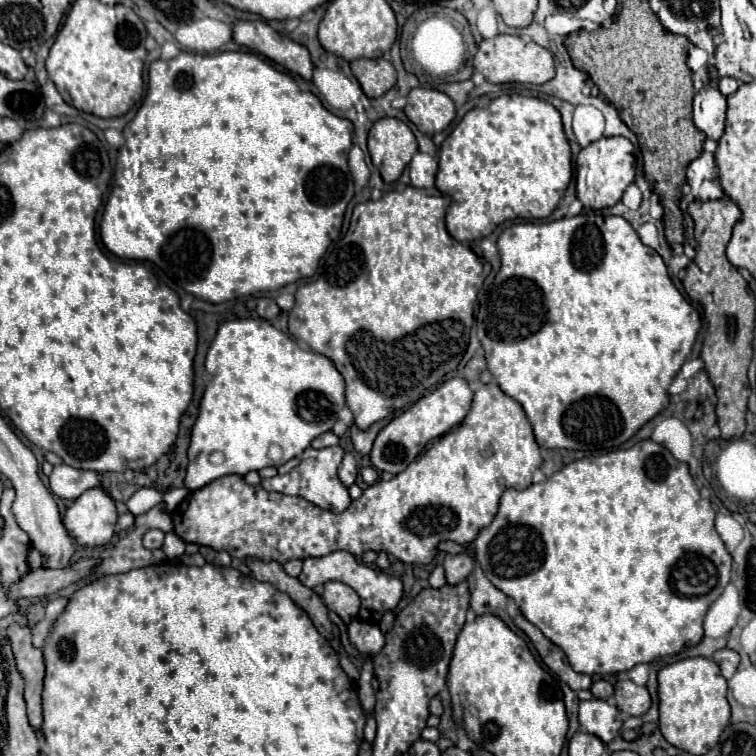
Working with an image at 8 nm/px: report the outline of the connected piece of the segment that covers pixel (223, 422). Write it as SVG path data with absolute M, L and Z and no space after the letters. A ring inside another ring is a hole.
M261 318L235 319L222 324L208 348L206 370L212 374L212 380L206 386L200 402L200 414L192 428L192 442L188 450L190 464L184 478L184 488L190 492L226 474L248 474L250 470L288 462L302 454L316 436L332 430L338 412L346 406L344 378L332 360L324 354L302 350L292 338ZM216 450L224 454L222 464L210 462L210 454Z

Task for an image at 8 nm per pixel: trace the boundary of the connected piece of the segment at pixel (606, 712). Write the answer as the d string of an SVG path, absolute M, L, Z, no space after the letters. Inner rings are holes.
M598 698L580 702L578 720L580 726L586 728L586 732L598 736L604 744L614 740L622 728L622 712L606 700Z

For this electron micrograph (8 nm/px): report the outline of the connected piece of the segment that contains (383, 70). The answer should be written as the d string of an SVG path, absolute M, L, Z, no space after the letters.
M362 58L362 60L354 60L350 66L352 66L352 74L360 82L368 98L380 98L396 84L396 70L384 58L376 58L376 60Z

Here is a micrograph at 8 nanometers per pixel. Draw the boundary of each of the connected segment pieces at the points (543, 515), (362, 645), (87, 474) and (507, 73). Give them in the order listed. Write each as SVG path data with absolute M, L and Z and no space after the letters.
M642 440L636 446L628 450L612 450L604 454L596 454L582 460L574 460L562 470L554 472L550 478L546 478L540 484L532 484L526 490L506 490L500 500L500 510L494 518L494 522L478 534L478 538L470 544L476 552L476 558L488 576L488 580L502 590L508 598L514 598L514 602L520 606L526 620L530 620L542 634L552 640L556 646L560 646L572 668L582 674L616 674L634 668L636 664L652 662L654 658L678 654L684 646L694 646L702 640L704 628L702 620L710 604L722 594L726 584L730 582L732 572L732 558L718 536L714 528L714 508L710 500L698 498L698 486L694 484L688 464L678 462L668 452L668 464L666 464L666 448L662 444L656 444L654 440Z
M358 618L348 624L348 636L350 642L360 650L360 654L368 658L376 656L376 652L380 652L380 648L384 646L384 634L380 632L380 628L370 622L360 622Z
M66 464L54 466L48 480L50 480L50 490L62 500L76 500L90 488L102 488L96 472L78 470Z
M498 34L496 38L482 40L478 44L478 52L474 54L474 68L482 72L486 80L492 84L508 84L508 82L544 84L554 76L554 58L546 48L534 42L524 42L520 36Z

